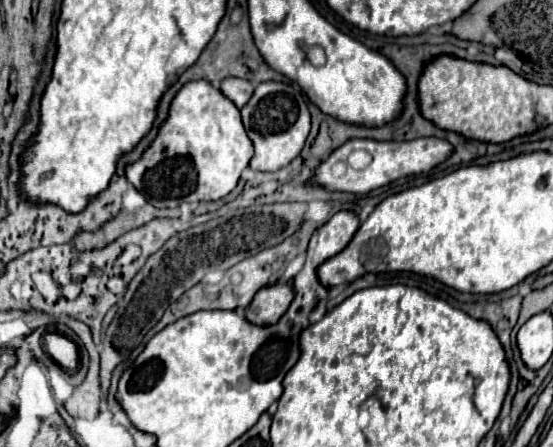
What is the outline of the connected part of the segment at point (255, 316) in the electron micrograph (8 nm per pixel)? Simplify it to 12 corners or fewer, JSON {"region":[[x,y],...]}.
{"region":[[287,282],[263,286],[247,308],[257,326],[275,324],[293,300]]}

